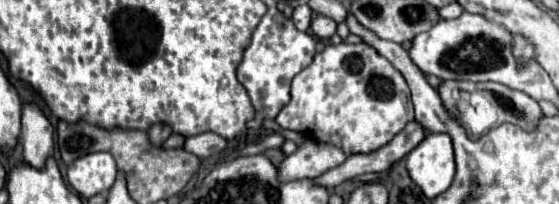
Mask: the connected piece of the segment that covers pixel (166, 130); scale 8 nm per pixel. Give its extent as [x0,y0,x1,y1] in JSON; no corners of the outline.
[147,123,171,147]

